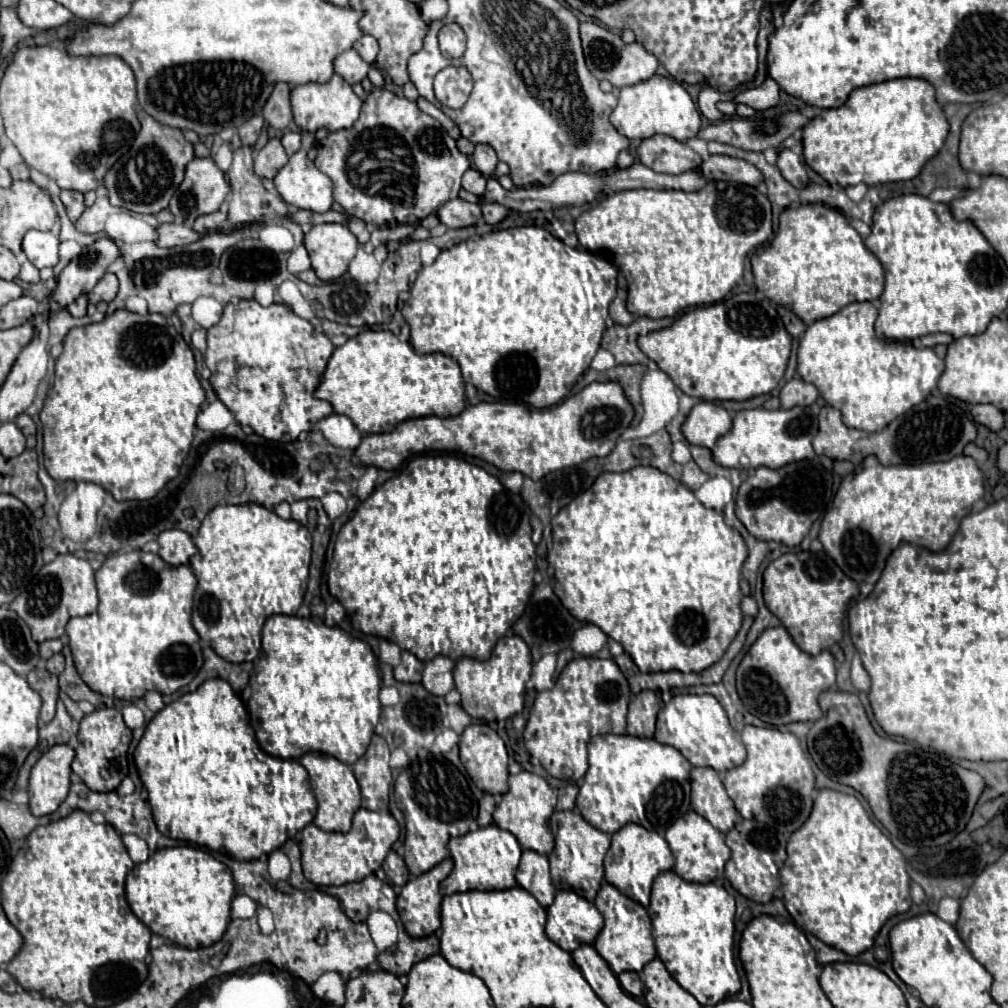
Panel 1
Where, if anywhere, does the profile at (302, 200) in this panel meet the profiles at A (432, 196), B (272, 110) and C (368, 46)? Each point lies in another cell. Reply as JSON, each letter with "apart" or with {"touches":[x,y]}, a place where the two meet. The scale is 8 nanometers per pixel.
{"A":{"touches":[327,177]},"B":"apart","C":"apart"}

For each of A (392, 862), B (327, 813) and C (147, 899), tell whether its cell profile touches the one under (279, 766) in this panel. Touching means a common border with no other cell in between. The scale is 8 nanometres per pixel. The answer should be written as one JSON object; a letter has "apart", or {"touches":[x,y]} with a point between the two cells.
{"A":"apart","B":{"touches":[311,787]},"C":{"touches":[200,846]}}

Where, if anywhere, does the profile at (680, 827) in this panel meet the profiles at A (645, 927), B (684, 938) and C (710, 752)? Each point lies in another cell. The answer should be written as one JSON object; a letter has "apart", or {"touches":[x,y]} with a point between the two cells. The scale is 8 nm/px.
{"A":"apart","B":{"touches":[691,880]},"C":"apart"}

